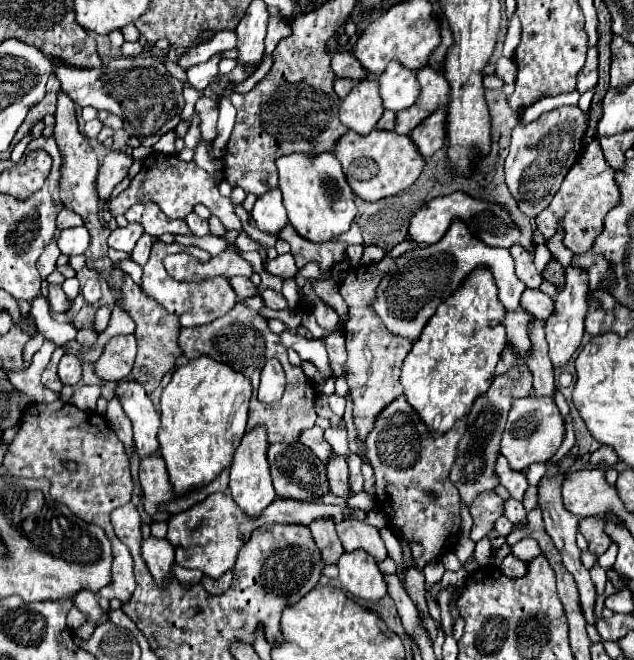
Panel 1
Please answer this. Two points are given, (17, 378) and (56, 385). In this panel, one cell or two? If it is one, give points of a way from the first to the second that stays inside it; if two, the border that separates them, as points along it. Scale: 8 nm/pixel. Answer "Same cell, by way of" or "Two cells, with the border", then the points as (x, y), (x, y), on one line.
Two cells, with the border (54, 348), (53, 356), (45, 367), (41, 379), (45, 387), (59, 394)

